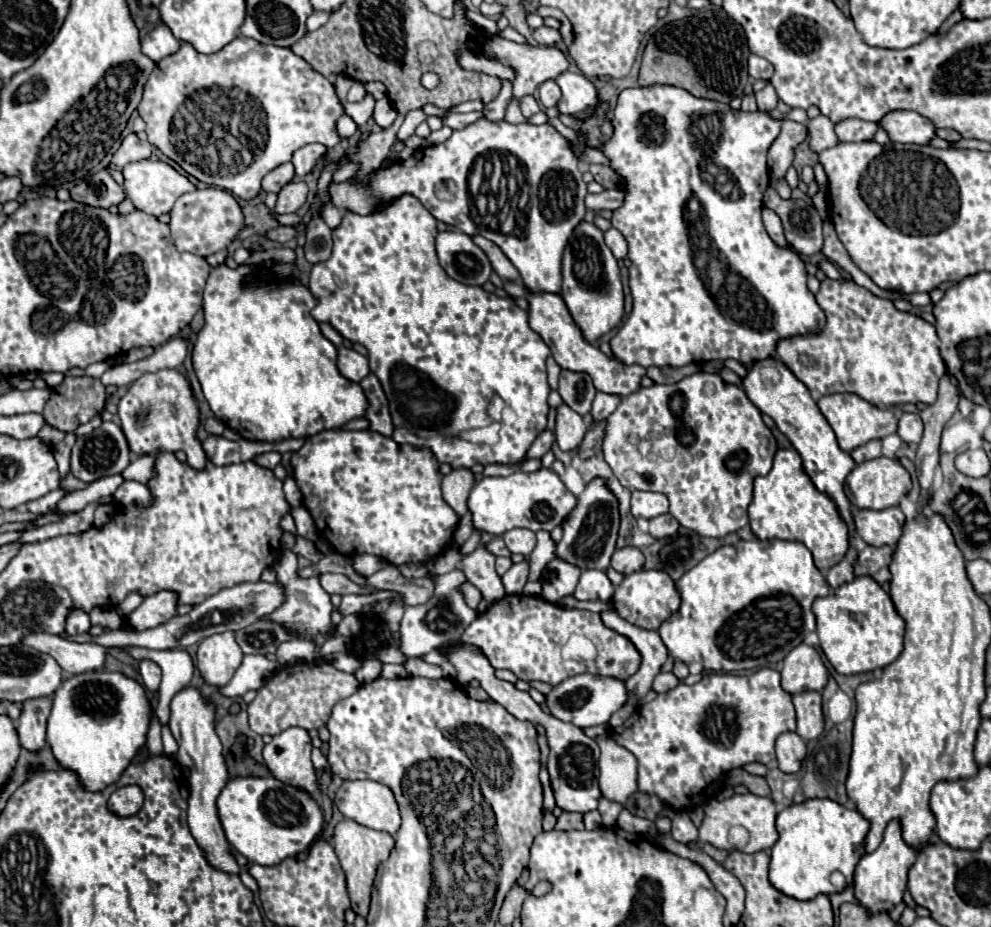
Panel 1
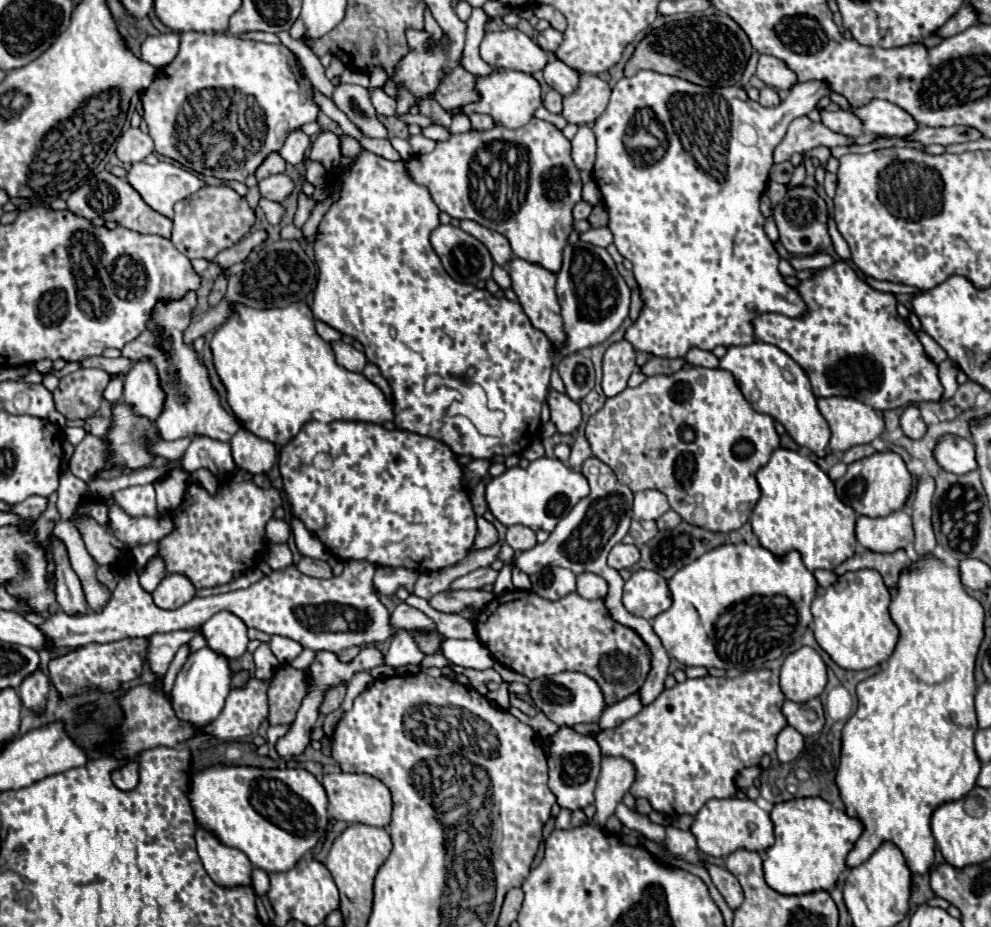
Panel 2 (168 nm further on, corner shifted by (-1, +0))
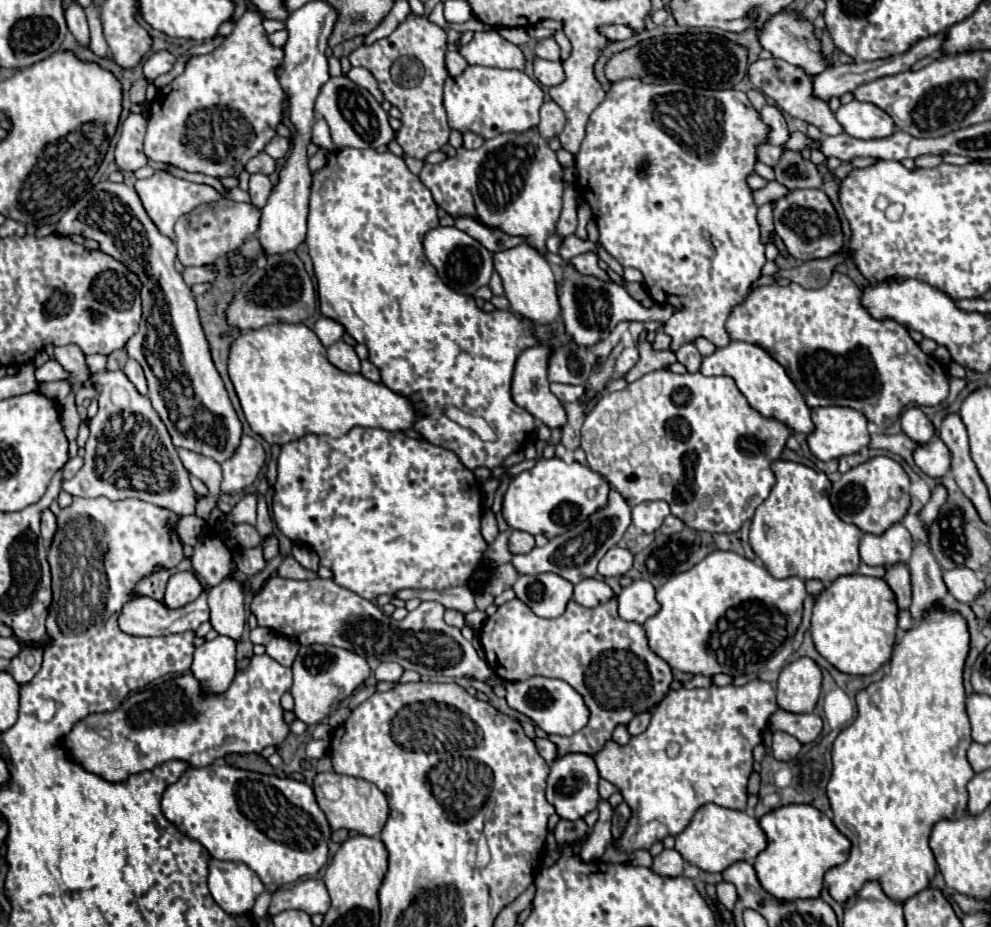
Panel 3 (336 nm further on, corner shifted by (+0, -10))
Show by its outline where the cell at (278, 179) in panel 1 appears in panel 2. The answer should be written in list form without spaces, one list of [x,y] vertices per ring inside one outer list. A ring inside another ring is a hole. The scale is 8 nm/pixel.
[[[269,154],[265,158],[265,164],[261,164],[261,168],[257,168],[255,176],[257,176],[257,180],[263,180],[263,178],[269,178],[273,174],[283,174],[283,172],[285,172],[285,160],[279,154]]]

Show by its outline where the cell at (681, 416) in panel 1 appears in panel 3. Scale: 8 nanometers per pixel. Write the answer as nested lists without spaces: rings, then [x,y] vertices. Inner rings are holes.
[[[664,368],[664,370],[654,370],[650,374],[644,374],[636,382],[628,384],[624,390],[610,392],[604,398],[600,398],[596,408],[584,420],[584,426],[582,426],[582,450],[586,452],[588,466],[592,470],[604,474],[604,478],[608,478],[612,488],[616,492],[620,492],[630,506],[636,506],[640,502],[650,502],[650,500],[664,500],[664,502],[670,504],[672,514],[678,516],[686,526],[690,526],[694,530],[726,532],[728,534],[728,532],[740,530],[740,526],[754,516],[754,510],[758,508],[758,504],[770,494],[770,490],[772,490],[772,486],[776,482],[770,464],[774,460],[778,460],[778,456],[784,450],[786,440],[788,440],[790,434],[792,434],[792,428],[788,428],[784,422],[780,422],[776,418],[766,418],[760,412],[756,412],[754,408],[750,408],[750,404],[746,402],[744,394],[738,390],[736,382],[730,376],[704,376],[700,372],[674,374],[674,372]]]

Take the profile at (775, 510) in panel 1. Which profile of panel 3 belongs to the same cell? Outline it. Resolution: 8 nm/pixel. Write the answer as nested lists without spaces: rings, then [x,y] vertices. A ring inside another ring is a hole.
[[[776,460],[772,464],[776,484],[770,496],[756,508],[748,544],[774,578],[816,578],[824,584],[844,574],[856,574],[860,564],[860,528],[842,522],[828,500],[830,480],[808,466]]]

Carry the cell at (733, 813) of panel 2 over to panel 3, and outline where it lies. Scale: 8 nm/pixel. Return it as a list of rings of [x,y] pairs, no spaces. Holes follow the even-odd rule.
[[[704,804],[694,814],[692,822],[676,836],[676,850],[686,862],[698,866],[706,872],[724,872],[730,864],[744,860],[754,862],[754,858],[764,850],[766,834],[760,830],[758,820],[740,810],[728,810],[716,804]]]

